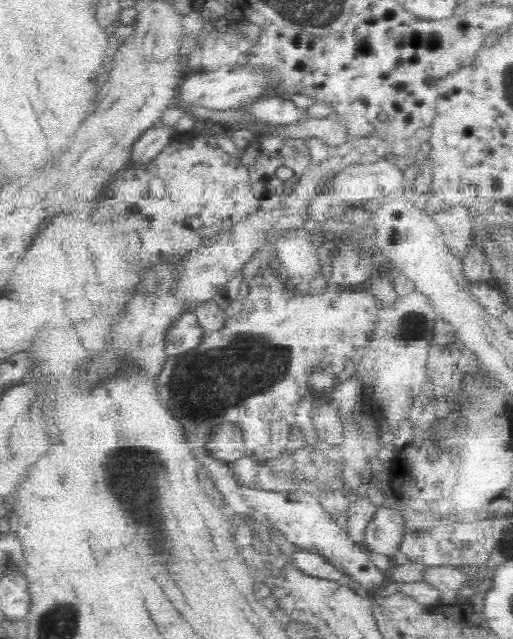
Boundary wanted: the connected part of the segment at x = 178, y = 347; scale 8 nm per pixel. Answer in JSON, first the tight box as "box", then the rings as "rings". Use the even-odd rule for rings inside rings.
{"box":[165,314,207,358],"rings":[[[186,314],[170,331],[165,353],[167,357],[180,358],[190,350],[196,349],[207,335],[199,325],[197,316]]]}

